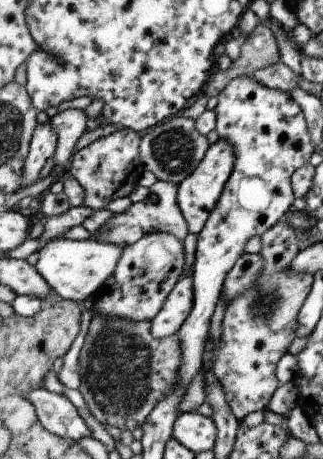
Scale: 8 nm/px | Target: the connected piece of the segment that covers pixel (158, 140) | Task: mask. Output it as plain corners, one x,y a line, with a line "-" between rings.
179,115
174,117
173,121
164,121
161,125
144,133
140,152
147,169
159,181
181,185
192,174
193,169
201,165
211,146
207,137
197,129
195,119

